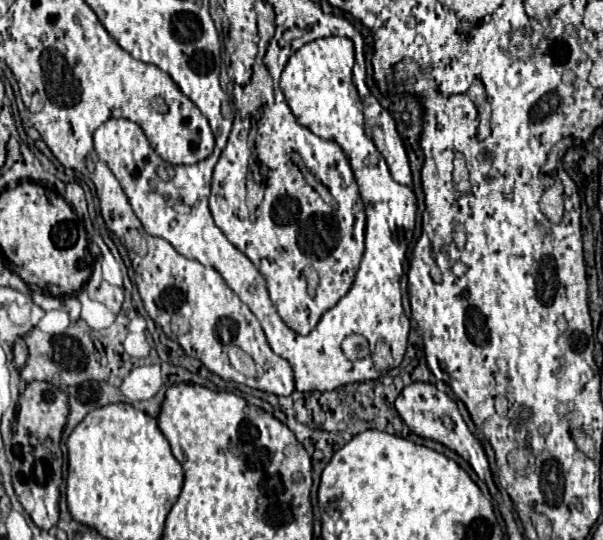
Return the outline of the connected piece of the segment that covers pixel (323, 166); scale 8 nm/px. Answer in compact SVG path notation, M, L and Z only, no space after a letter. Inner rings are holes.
M310 31L284 47L273 38L264 56L273 79L274 102L273 115L272 112L266 112L269 104L260 108L258 136L253 149L258 164L265 164L270 175L266 197L258 209L256 221L252 223L246 217L244 173L248 167L248 129L242 129L244 121L240 117L234 119L226 149L214 168L210 193L210 211L216 225L226 239L236 245L264 275L278 315L292 331L300 335L308 335L318 325L320 315L334 307L352 287L364 255L366 229L366 213L360 203L360 195L354 193L354 181L348 179L344 165L338 165L340 161L338 153L332 149L332 141L324 141L310 129L298 124L279 86L290 56L311 42L308 33ZM304 265L312 265L320 275L320 285L314 297L310 297L306 291L306 279L302 275Z

